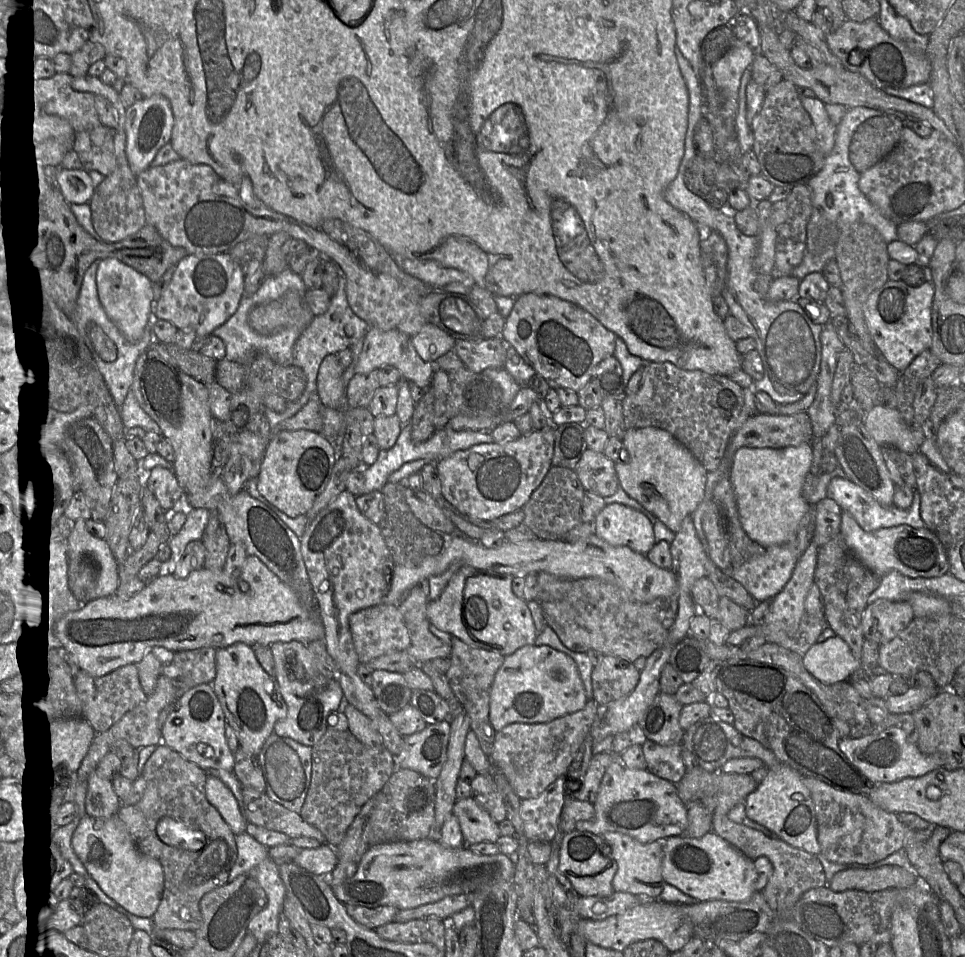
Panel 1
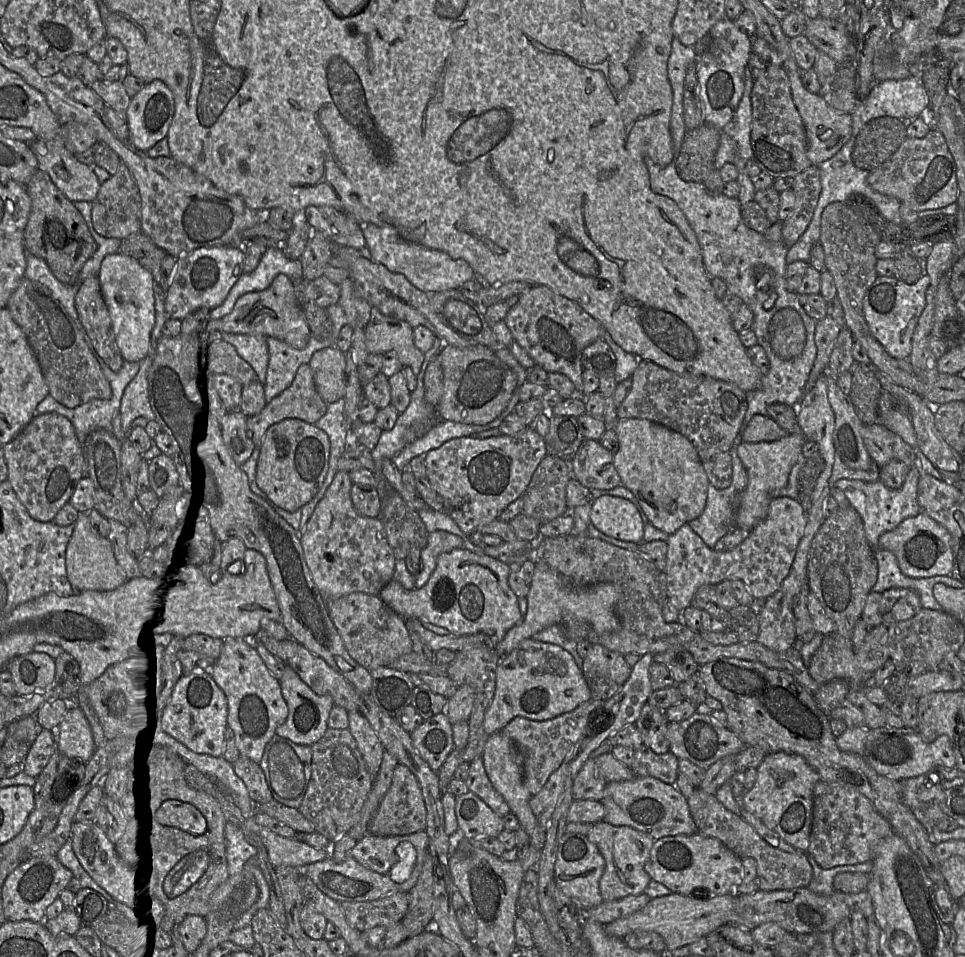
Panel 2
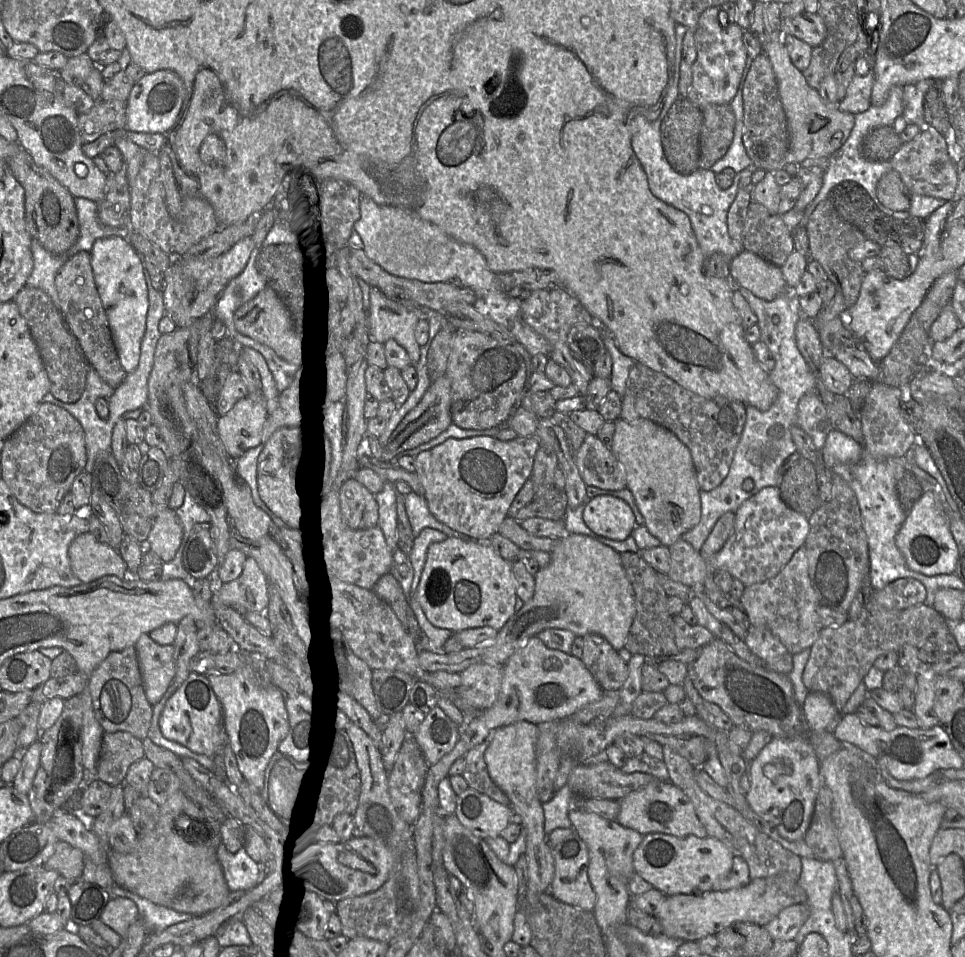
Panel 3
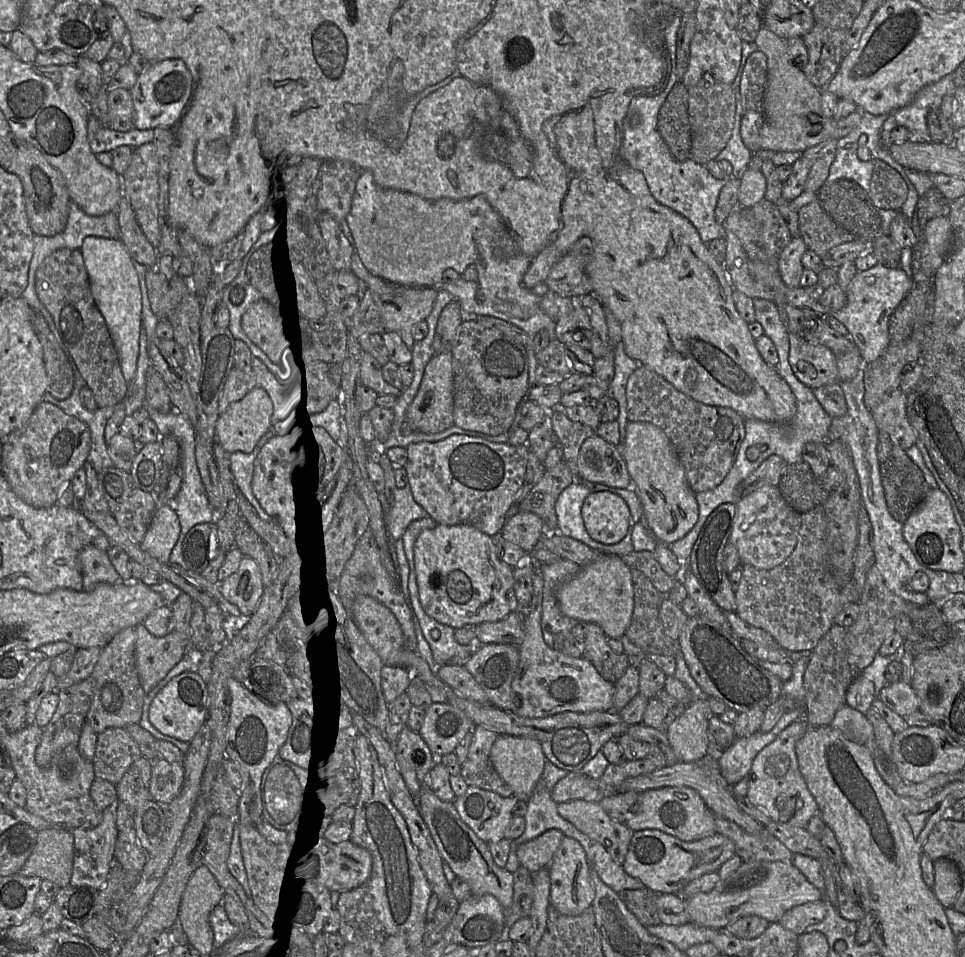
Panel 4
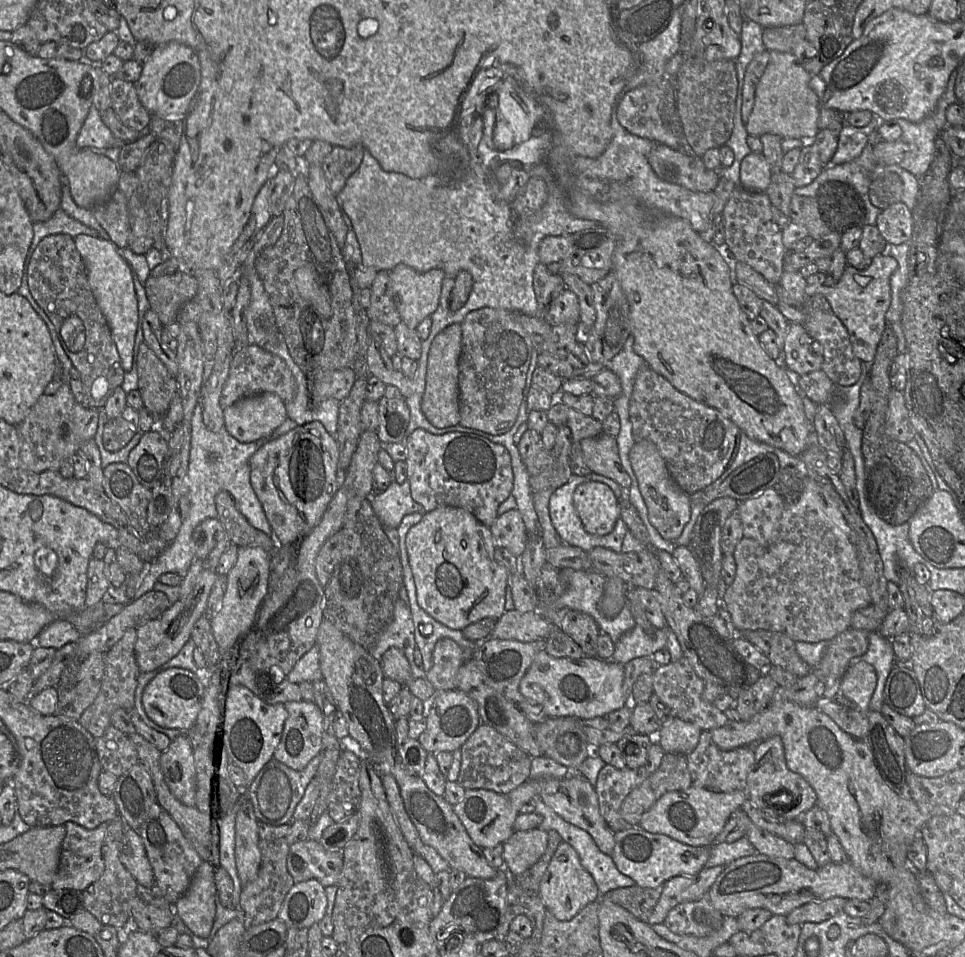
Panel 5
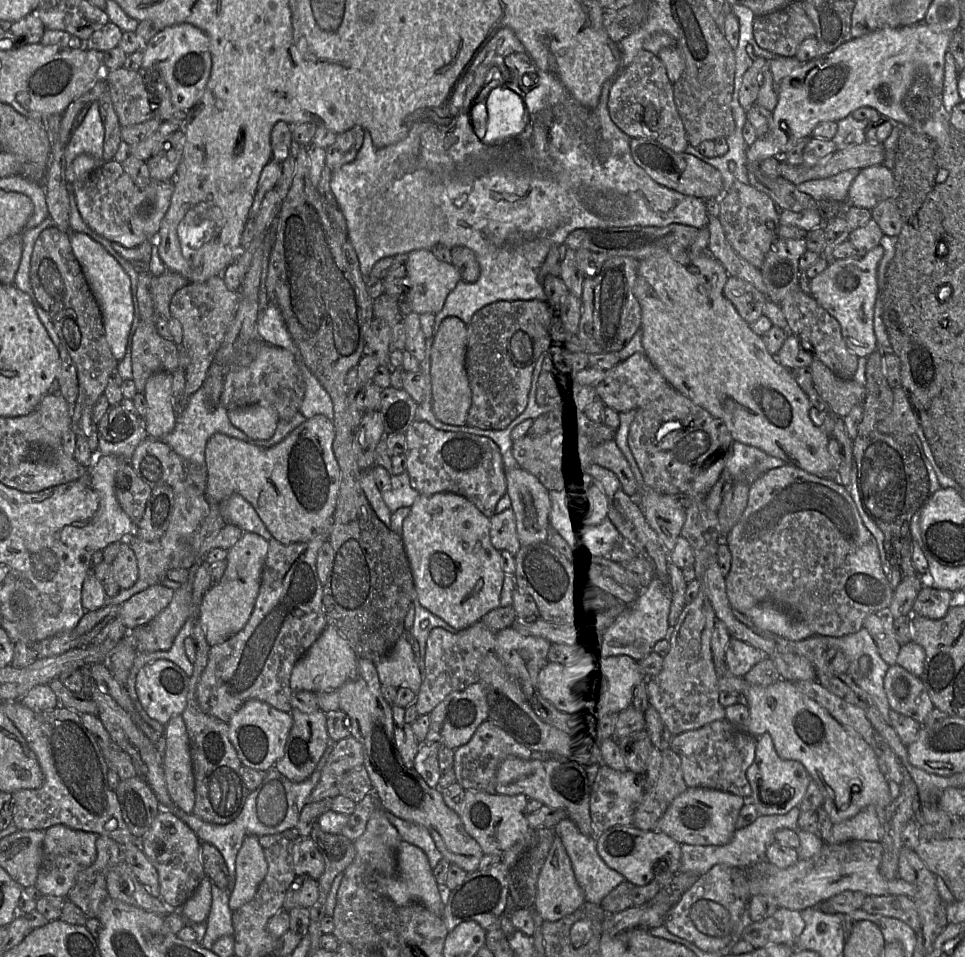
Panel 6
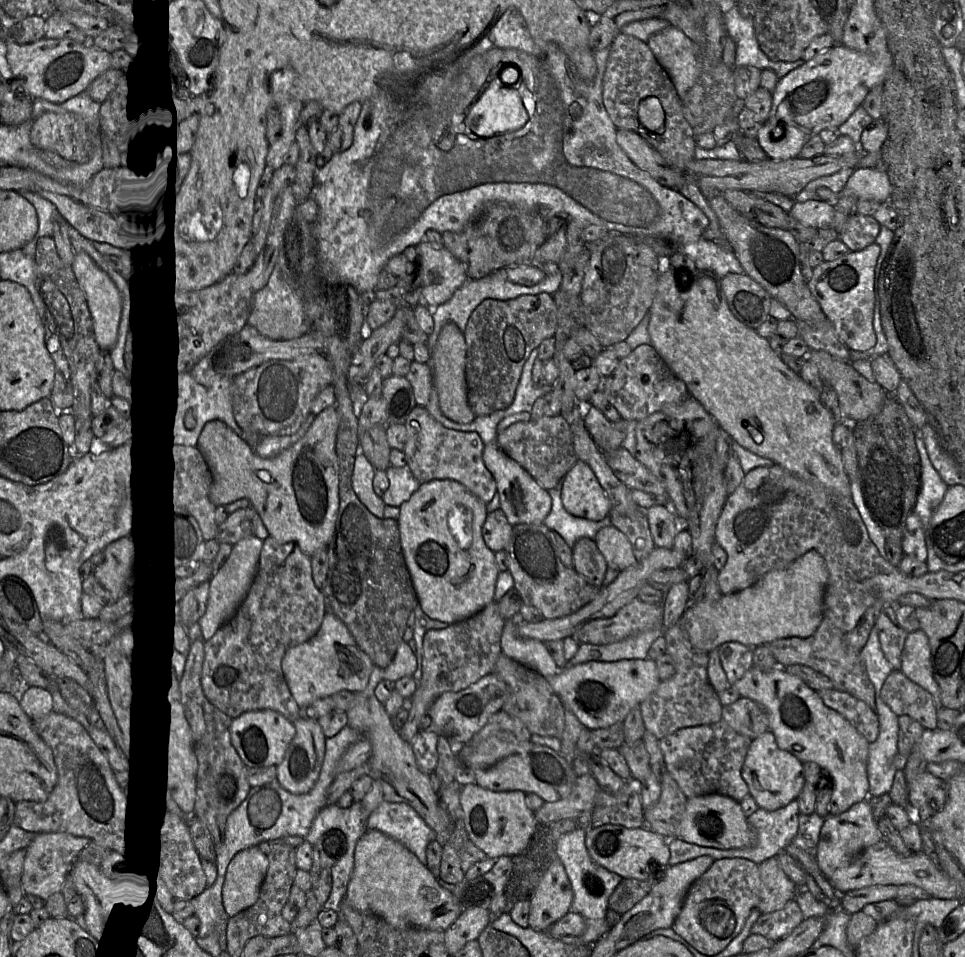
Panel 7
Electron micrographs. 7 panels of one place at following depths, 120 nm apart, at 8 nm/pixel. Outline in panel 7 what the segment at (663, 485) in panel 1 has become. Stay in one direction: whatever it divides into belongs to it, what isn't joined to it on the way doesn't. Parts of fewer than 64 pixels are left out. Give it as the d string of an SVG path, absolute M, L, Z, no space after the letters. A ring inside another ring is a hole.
M655 505L645 510L655 546L672 548L680 530L678 517L669 505Z

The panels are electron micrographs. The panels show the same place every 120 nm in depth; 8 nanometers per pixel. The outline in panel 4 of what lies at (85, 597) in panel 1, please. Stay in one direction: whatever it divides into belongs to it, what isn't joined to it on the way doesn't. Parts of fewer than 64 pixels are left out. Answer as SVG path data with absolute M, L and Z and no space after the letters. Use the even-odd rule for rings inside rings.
M92 543L81 550L78 562L84 589L93 588L99 583L116 583L121 580L107 555L107 551L96 548Z

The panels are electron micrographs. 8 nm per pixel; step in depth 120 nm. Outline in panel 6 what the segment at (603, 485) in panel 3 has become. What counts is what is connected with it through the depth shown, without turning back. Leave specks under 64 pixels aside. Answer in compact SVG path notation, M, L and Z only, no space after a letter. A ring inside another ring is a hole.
M615 439L608 440L598 447L596 462L597 465L616 474L624 491L629 496L632 497L639 493L634 473Z

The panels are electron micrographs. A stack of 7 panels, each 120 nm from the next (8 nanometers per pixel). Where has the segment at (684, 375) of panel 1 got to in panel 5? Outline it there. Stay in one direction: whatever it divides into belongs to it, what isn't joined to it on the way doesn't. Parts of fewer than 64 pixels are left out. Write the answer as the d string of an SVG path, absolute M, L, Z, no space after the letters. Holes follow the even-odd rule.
M646 363L635 377L629 418L635 442L653 442L664 459L671 478L689 495L715 482L737 454L740 428L717 409L678 391Z

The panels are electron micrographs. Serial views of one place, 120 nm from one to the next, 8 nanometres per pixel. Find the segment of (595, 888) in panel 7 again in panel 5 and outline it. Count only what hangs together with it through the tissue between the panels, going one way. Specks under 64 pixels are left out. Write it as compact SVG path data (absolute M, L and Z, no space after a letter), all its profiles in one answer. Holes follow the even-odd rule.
M541 799L536 801L535 812L542 816L538 828L544 831L555 830L563 841L576 850L582 866L595 880L600 898L610 890L636 884L617 869L611 856L603 853L585 830L565 821Z

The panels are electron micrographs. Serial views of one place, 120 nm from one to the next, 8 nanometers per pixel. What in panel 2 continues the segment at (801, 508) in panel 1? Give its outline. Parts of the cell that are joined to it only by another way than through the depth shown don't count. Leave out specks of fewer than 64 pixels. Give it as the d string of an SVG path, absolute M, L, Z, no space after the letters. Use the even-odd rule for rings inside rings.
M797 433L772 442L742 442L737 447L737 454L747 471L748 482L737 495L736 526L750 531L766 518L771 500L786 487L792 468L803 457L802 448L805 442L803 433Z

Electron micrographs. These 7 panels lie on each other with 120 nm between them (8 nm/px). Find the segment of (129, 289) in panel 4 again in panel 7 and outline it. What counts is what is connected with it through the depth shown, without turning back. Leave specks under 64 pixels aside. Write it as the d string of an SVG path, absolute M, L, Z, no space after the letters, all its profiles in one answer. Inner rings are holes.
M85 252L77 253L71 264L75 277L85 293L91 313L96 341L102 351L110 351L121 336L125 304L121 288Z

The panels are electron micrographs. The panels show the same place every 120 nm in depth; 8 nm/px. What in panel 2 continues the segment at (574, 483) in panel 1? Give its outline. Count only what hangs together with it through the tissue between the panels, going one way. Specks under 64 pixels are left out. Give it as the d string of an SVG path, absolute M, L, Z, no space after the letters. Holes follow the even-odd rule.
M547 454L539 463L524 493L522 513L541 523L569 513L566 487L572 477L570 462Z

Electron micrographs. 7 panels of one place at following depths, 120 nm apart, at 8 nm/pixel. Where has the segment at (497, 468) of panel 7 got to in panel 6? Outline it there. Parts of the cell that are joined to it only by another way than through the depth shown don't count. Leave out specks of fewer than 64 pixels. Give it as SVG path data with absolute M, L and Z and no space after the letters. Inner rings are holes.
M519 467L505 470L505 478L521 545L546 542L551 511L549 491Z

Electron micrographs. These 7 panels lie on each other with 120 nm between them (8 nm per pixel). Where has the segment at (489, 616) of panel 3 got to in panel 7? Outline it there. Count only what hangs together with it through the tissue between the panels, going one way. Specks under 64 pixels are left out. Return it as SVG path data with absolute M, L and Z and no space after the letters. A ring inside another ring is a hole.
M449 479L421 484L410 499L400 506L398 526L402 553L418 603L429 618L454 624L475 615L494 601L500 571L495 561L495 552L487 547L482 535L487 514L483 501L460 483Z

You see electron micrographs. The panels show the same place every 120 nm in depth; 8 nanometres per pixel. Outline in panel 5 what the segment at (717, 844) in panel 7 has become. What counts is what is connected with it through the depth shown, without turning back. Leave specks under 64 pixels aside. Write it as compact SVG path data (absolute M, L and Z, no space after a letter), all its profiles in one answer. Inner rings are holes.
M695 786L685 790L671 791L662 795L643 814L638 827L651 833L667 835L690 846L711 846L731 815L741 809L746 799L748 799L748 787L745 791L729 793Z

